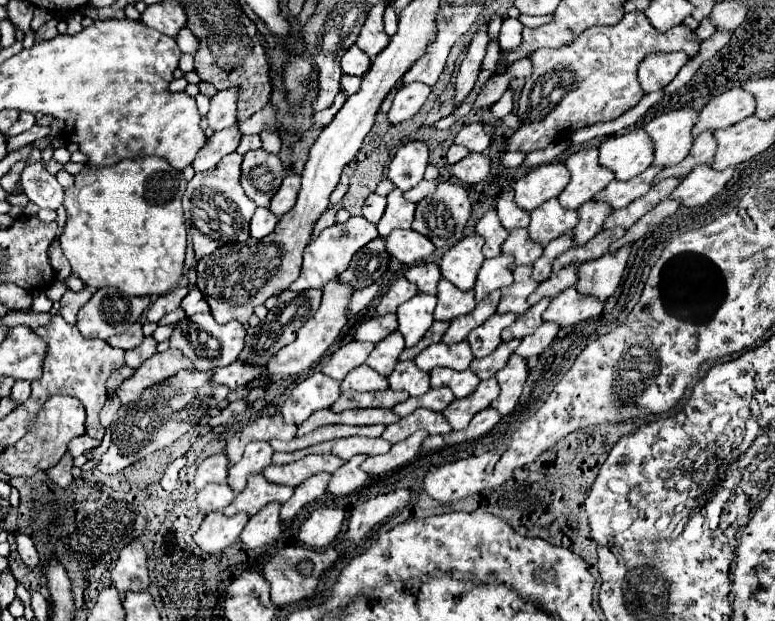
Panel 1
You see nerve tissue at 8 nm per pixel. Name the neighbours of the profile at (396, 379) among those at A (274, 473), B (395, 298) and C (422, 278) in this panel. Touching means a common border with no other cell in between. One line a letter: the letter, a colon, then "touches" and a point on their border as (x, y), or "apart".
A: apart
B: apart
C: apart

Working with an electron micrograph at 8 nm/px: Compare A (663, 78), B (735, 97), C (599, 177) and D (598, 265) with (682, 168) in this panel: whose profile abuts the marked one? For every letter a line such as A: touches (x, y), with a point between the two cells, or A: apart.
A: apart
B: touches (703, 132)
C: apart
D: apart

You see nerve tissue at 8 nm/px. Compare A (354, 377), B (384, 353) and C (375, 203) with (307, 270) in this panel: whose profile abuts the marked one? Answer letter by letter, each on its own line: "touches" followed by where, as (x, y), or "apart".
A: apart
B: apart
C: touches (369, 220)

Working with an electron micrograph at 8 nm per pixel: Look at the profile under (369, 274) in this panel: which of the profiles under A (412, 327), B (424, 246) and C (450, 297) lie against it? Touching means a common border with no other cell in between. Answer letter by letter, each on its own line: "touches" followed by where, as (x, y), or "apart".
A: apart
B: touches (386, 247)
C: apart

